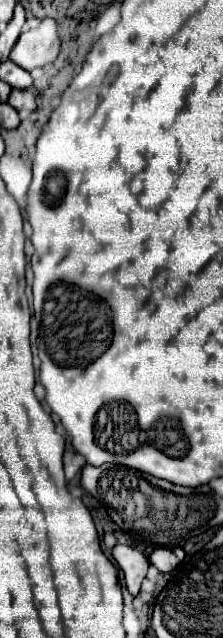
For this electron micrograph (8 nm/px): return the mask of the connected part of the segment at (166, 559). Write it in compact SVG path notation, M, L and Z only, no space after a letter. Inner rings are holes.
M159 547L151 553L149 561L161 571L161 573L171 573L181 561L185 559L185 551L181 547L171 547L171 549L165 549L165 547Z

